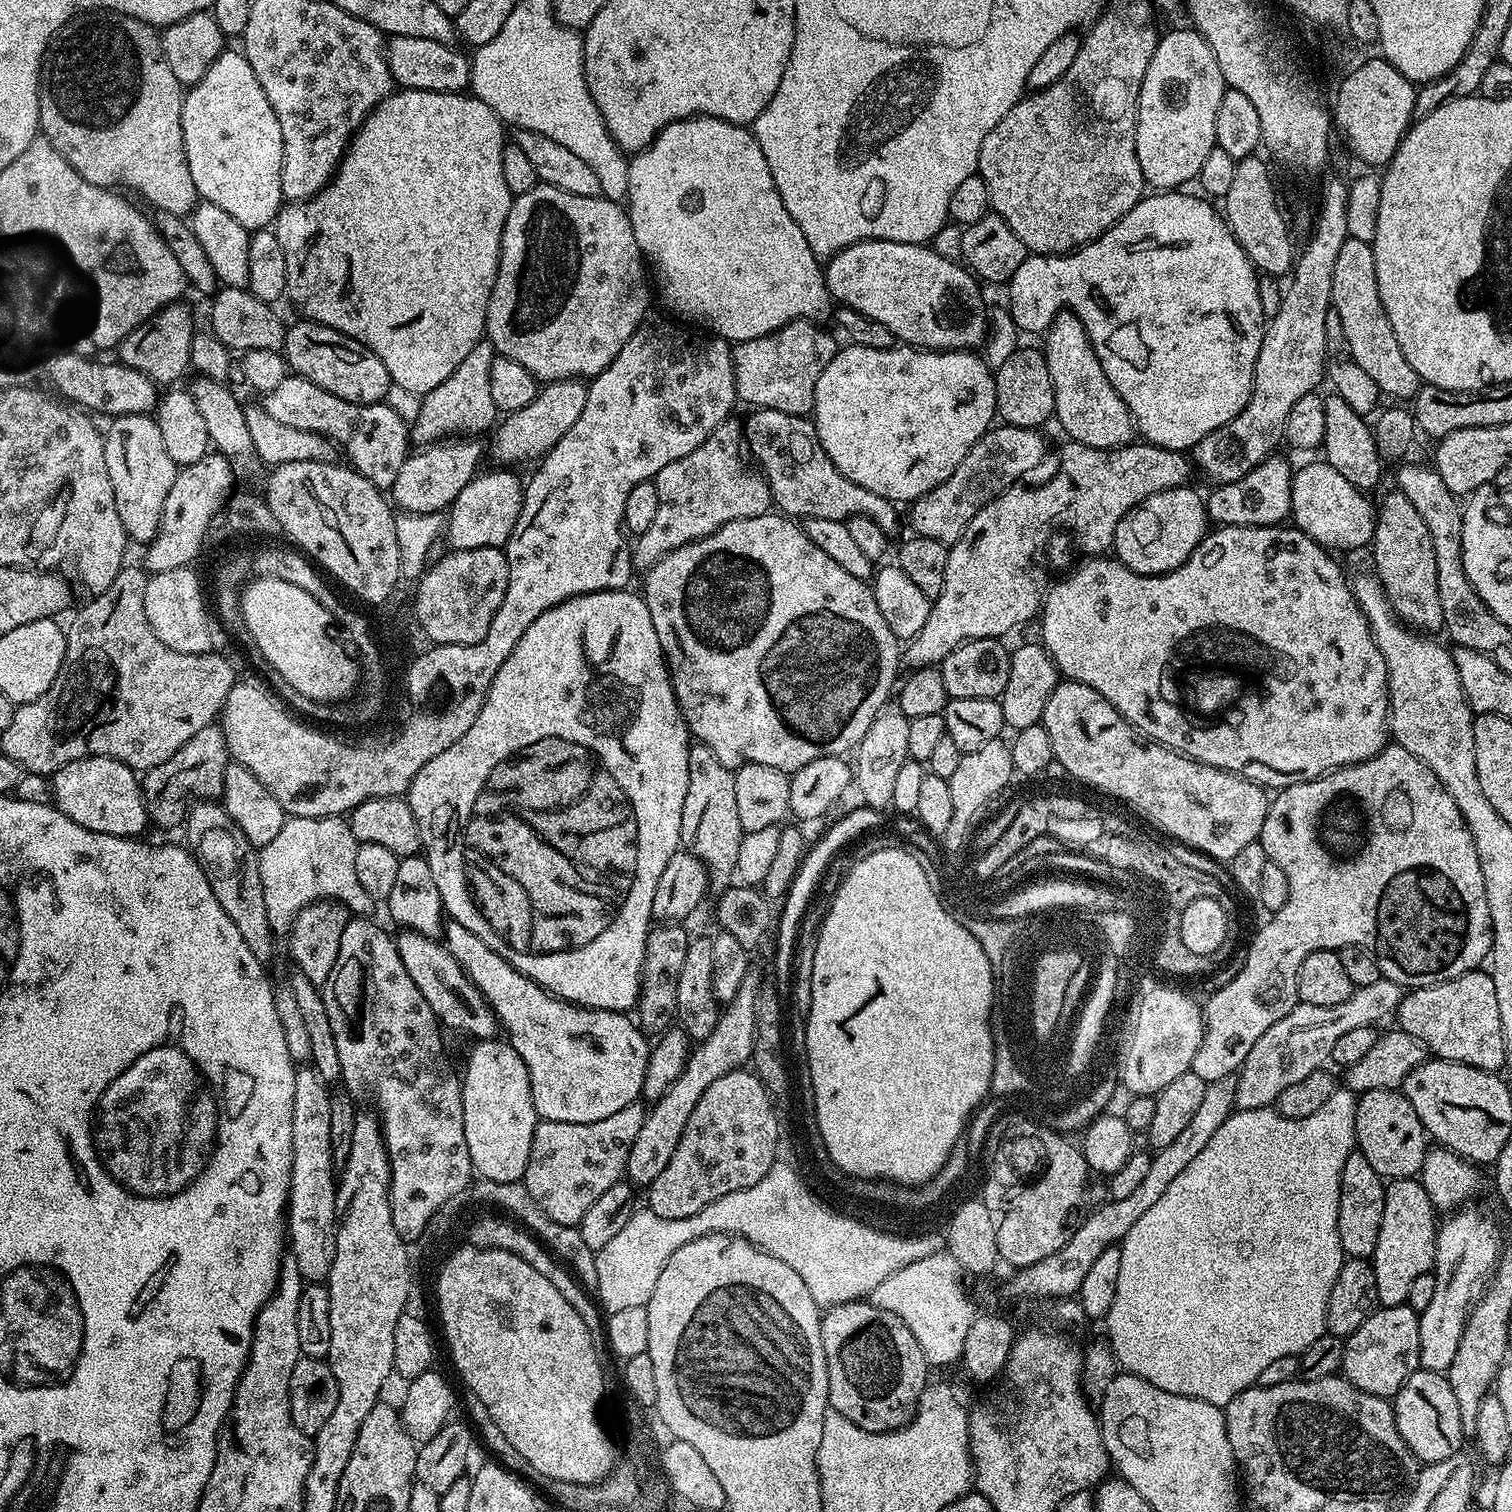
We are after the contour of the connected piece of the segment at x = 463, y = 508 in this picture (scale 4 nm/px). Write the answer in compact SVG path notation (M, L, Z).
M496 470L500 472L481 471L462 489L462 494L454 498L452 507L446 512L446 538L448 536L448 548L455 550L474 550L475 548L499 548L503 549L508 543L510 534L514 530L514 522L518 522L518 514L524 505L524 484L515 476L512 470Z

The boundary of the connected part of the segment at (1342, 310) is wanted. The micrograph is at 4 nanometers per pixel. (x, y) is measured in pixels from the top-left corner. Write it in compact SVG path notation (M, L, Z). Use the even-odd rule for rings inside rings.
M1353 236L1342 242L1342 250L1334 262L1332 306L1342 318L1347 355L1366 370L1368 377L1374 378L1374 386L1380 394L1393 396L1392 400L1396 402L1411 401L1420 391L1422 381L1418 374L1414 374L1414 366L1406 362L1406 354L1402 354L1402 346L1398 346L1398 338L1394 338L1394 326L1390 326L1390 318L1386 318L1382 298L1378 298L1371 244L1358 242Z

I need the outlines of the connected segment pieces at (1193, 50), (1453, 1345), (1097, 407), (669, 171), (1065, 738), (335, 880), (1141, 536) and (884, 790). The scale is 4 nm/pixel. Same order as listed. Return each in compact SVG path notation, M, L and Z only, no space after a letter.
M1176 28L1157 39L1154 58L1150 58L1150 66L1146 66L1146 78L1142 78L1140 109L1136 115L1138 166L1142 166L1144 183L1149 189L1176 190L1187 185L1184 184L1187 180L1195 181L1199 177L1206 154L1216 147L1218 106L1222 106L1225 87L1214 50L1210 50L1206 38L1202 38L1195 28Z
M1464 1206L1453 1211L1436 1229L1436 1285L1430 1306L1420 1312L1418 1346L1421 1365L1431 1372L1447 1373L1462 1338L1472 1305L1502 1257L1500 1228L1480 1208Z
M1065 310L1051 317L1042 339L1044 339L1042 351L1046 358L1046 366L1054 382L1054 402L1056 403L1054 420L1064 427L1064 432L1068 435L1065 437L1069 441L1095 448L1120 448L1124 444L1133 443L1134 421L1130 410L1126 402L1122 402L1118 390L1110 386L1110 378L1106 378L1106 370L1102 370L1102 362L1098 362L1098 354L1086 334L1086 326L1082 326L1076 314Z
M691 116L688 120L675 120L667 124L647 148L635 153L629 160L632 161L628 164L626 211L634 226L634 238L644 253L645 261L651 267L653 264L657 274L664 279L660 284L660 292L664 295L670 311L693 320L688 322L703 326L709 333L721 336L729 342L762 338L768 332L777 332L791 320L824 322L827 316L829 319L833 315L834 301L828 292L828 283L824 280L821 261L814 254L814 250L810 250L810 242L806 242L806 234L802 234L798 222L790 218L790 210L786 210L786 202L782 202L782 194L778 194L774 174L770 174L770 162L766 162L766 154L762 154L762 146L758 146L756 135L745 125L731 124L713 116Z
M1061 679L1050 698L1046 698L1042 723L1046 734L1050 734L1055 762L1065 769L1071 779L1093 784L1098 791L1116 800L1125 800L1138 815L1157 824L1166 835L1224 862L1232 861L1238 850L1259 841L1270 803L1269 793L1261 785L1236 772L1206 766L1172 748L1165 748L1163 744L1145 742L1136 729L1118 714L1118 710L1114 710L1114 706L1098 694L1098 690L1077 680Z
M288 816L282 830L266 846L259 849L260 877L262 878L262 894L266 898L266 918L270 922L273 933L291 933L292 924L297 914L308 904L315 904L317 900L330 900L344 905L349 913L364 918L374 907L374 901L365 887L358 882L355 869L355 854L358 841L350 830L344 816L323 816L322 818L302 818Z
M1192 486L1167 488L1131 508L1118 522L1115 559L1143 576L1161 576L1185 564L1210 531L1208 505Z
M881 711L875 722L866 730L862 742L854 749L854 763L852 764L852 784L854 792L861 796L863 807L875 810L886 810L892 808L894 798L894 786L898 783L898 770L902 762L910 757L908 747L910 746L910 726L908 717L903 716L900 711Z

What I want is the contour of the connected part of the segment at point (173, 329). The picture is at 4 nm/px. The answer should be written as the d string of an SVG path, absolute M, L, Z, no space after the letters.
M184 303L168 304L161 312L152 315L146 323L139 324L118 346L119 363L146 374L146 378L150 378L157 386L175 385L172 383L184 371L189 371L192 362L190 346L198 331L196 320L192 317L192 308Z

